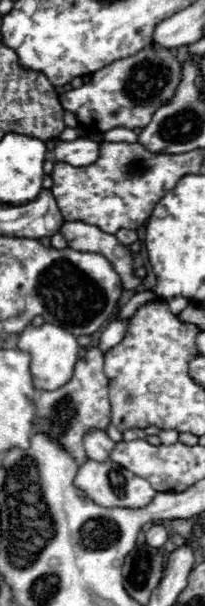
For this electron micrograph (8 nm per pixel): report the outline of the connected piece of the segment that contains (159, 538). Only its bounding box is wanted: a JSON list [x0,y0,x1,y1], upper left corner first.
[147,525,169,547]

